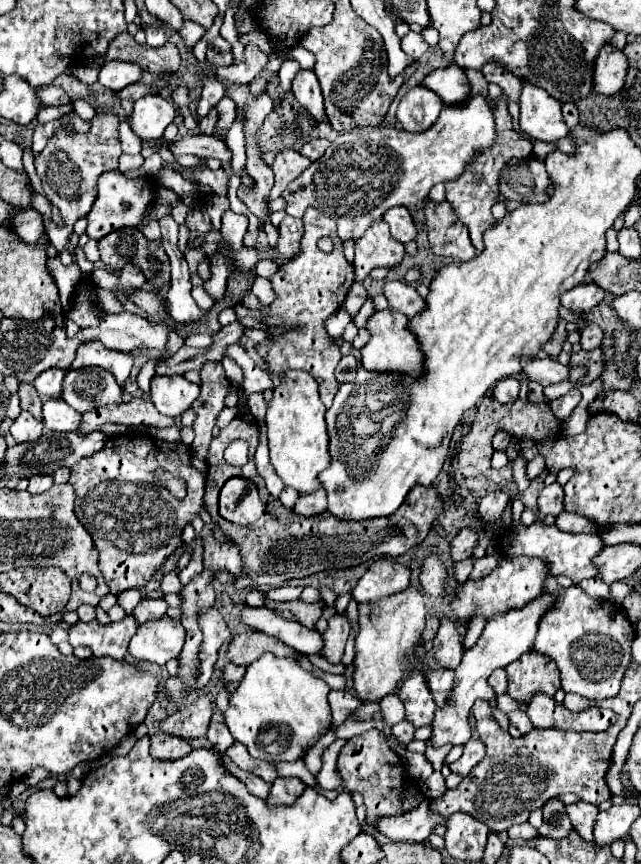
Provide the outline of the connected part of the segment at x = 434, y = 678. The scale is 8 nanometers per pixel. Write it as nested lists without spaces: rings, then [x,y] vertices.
[[[438,668],[426,672],[426,682],[430,684],[430,692],[438,706],[446,706],[446,698],[450,698],[450,690],[454,684],[454,670]]]

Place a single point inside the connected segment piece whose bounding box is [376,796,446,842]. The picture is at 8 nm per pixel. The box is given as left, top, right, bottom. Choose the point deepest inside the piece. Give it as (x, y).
(418, 824)

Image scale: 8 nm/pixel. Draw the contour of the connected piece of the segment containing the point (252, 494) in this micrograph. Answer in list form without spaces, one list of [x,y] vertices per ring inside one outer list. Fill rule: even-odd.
[[[244,478],[228,480],[220,492],[220,512],[226,520],[234,524],[252,524],[260,518],[264,504],[258,498],[254,482]]]

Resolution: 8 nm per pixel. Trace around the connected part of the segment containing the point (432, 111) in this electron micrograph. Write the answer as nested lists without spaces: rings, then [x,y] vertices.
[[[418,84],[410,88],[398,102],[396,120],[408,132],[424,132],[436,122],[442,108],[444,102],[438,98],[438,94]]]

